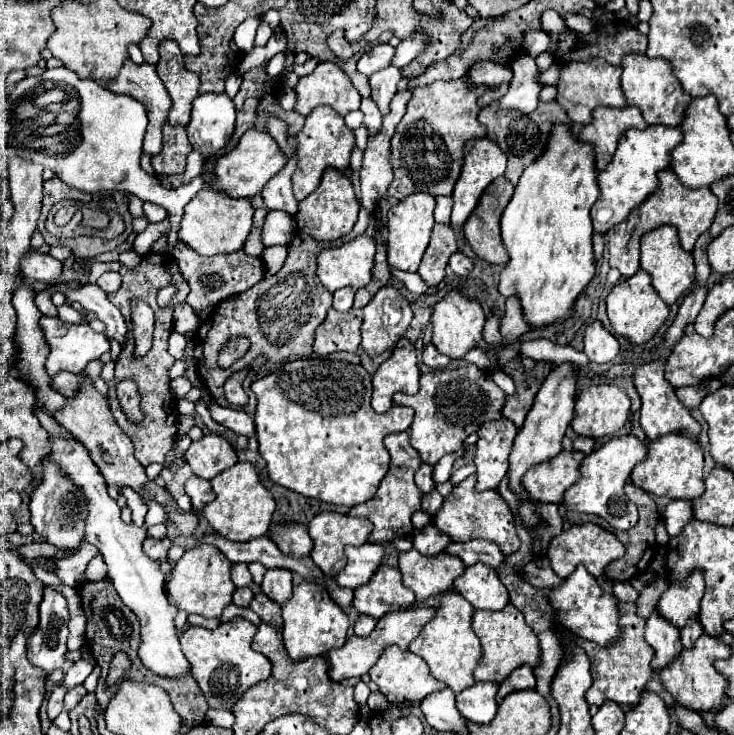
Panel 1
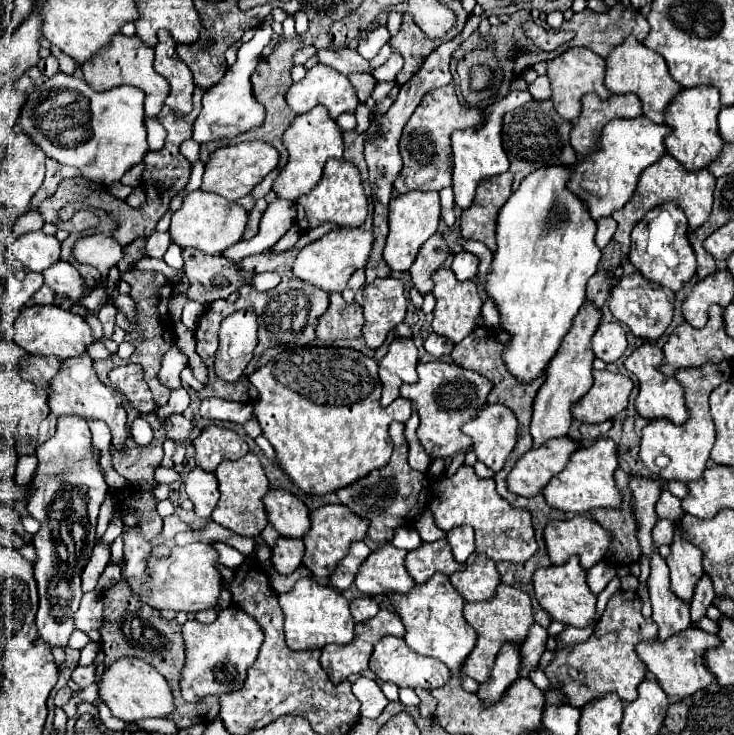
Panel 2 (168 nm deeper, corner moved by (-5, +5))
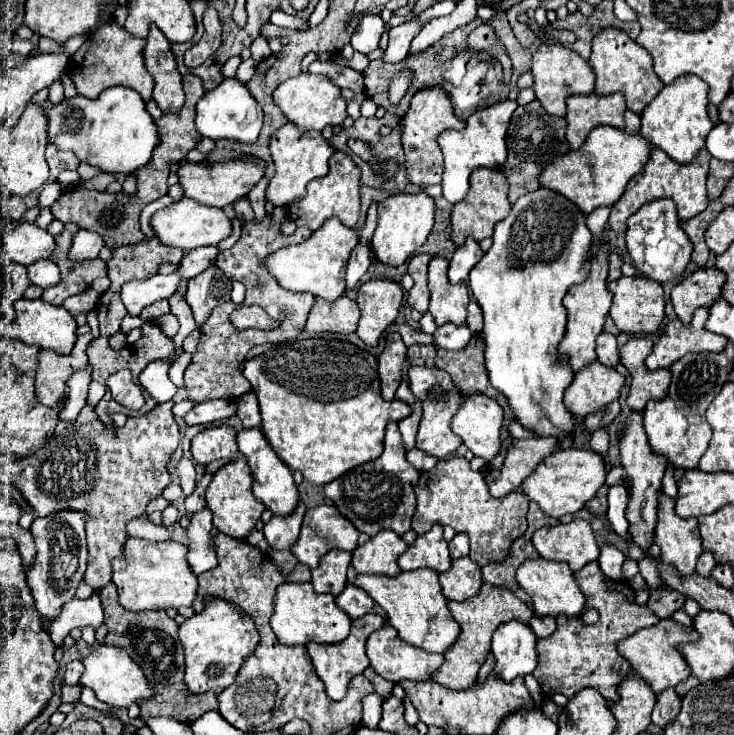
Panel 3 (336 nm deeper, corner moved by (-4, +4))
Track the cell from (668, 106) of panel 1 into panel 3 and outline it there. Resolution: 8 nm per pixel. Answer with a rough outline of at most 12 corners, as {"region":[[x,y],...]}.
{"region":[[623,30],[593,38],[595,94],[623,92],[641,114],[663,82]]}

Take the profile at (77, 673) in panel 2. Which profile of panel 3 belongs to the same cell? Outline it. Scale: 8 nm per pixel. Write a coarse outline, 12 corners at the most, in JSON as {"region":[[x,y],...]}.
{"region":[[81,660],[67,662],[63,682],[77,684],[83,674]]}

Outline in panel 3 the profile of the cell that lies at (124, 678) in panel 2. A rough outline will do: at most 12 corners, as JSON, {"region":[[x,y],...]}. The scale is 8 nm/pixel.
{"region":[[97,644],[81,684],[127,708],[155,696],[123,648]]}

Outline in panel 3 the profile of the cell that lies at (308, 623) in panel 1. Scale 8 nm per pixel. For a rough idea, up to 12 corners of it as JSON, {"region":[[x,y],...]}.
{"region":[[311,582],[275,590],[269,624],[285,646],[335,644],[351,618]]}

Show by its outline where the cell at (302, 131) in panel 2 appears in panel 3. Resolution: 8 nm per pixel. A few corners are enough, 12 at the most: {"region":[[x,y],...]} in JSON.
{"region":[[285,124],[271,136],[273,206],[305,196],[335,152],[321,132]]}

